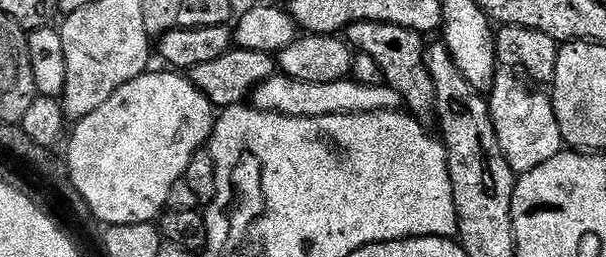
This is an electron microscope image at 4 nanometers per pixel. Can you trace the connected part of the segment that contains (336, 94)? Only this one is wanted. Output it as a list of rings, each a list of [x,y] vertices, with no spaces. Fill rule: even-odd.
[[[275,76],[264,80],[255,88],[252,105],[263,114],[283,114],[293,118],[323,118],[329,114],[375,114],[381,110],[401,111],[404,103],[396,88],[385,84],[373,86],[360,84],[350,78],[341,78],[332,84],[312,84],[304,80],[292,80]]]

